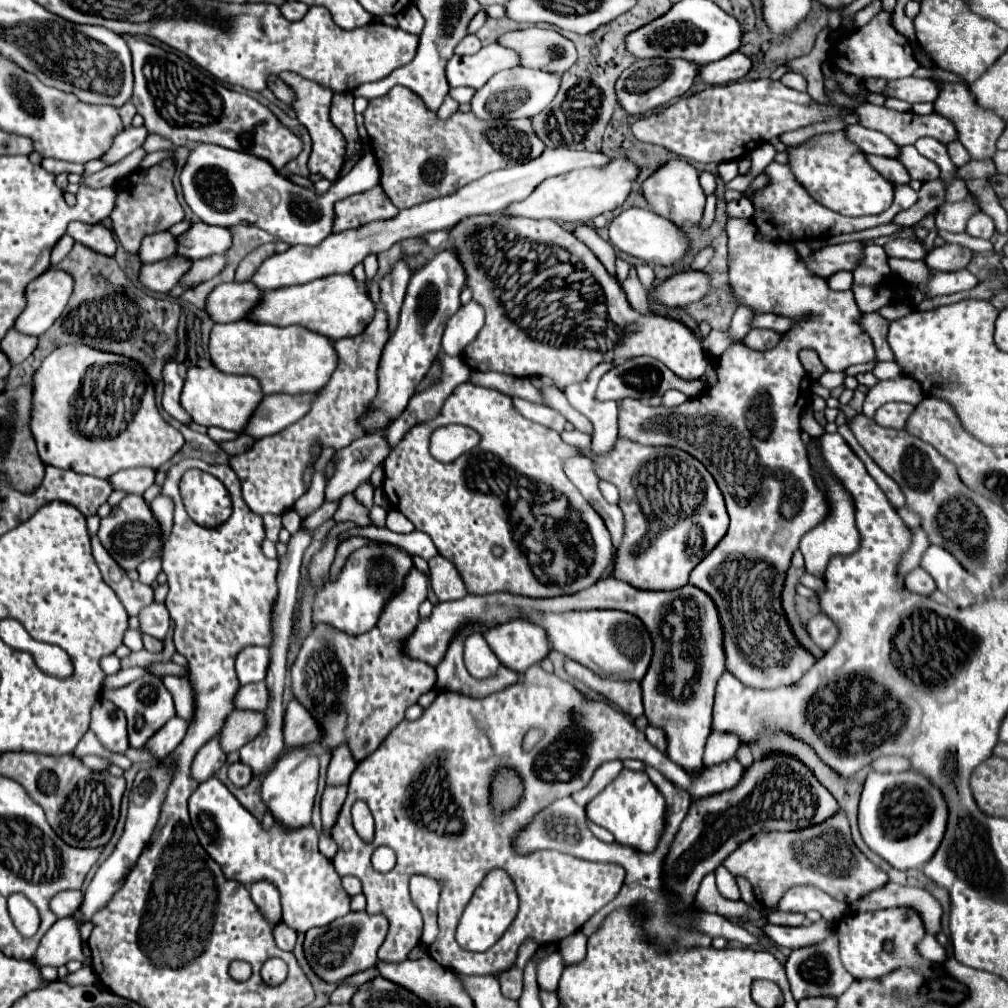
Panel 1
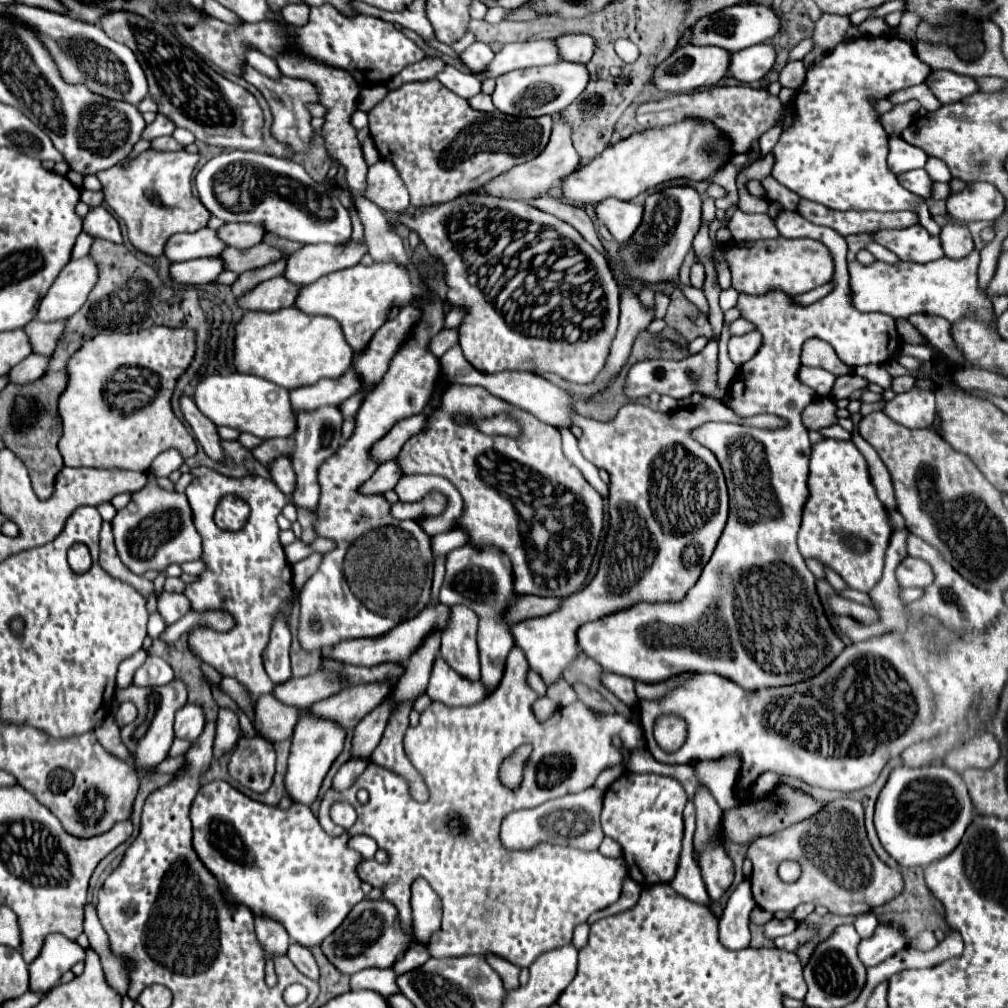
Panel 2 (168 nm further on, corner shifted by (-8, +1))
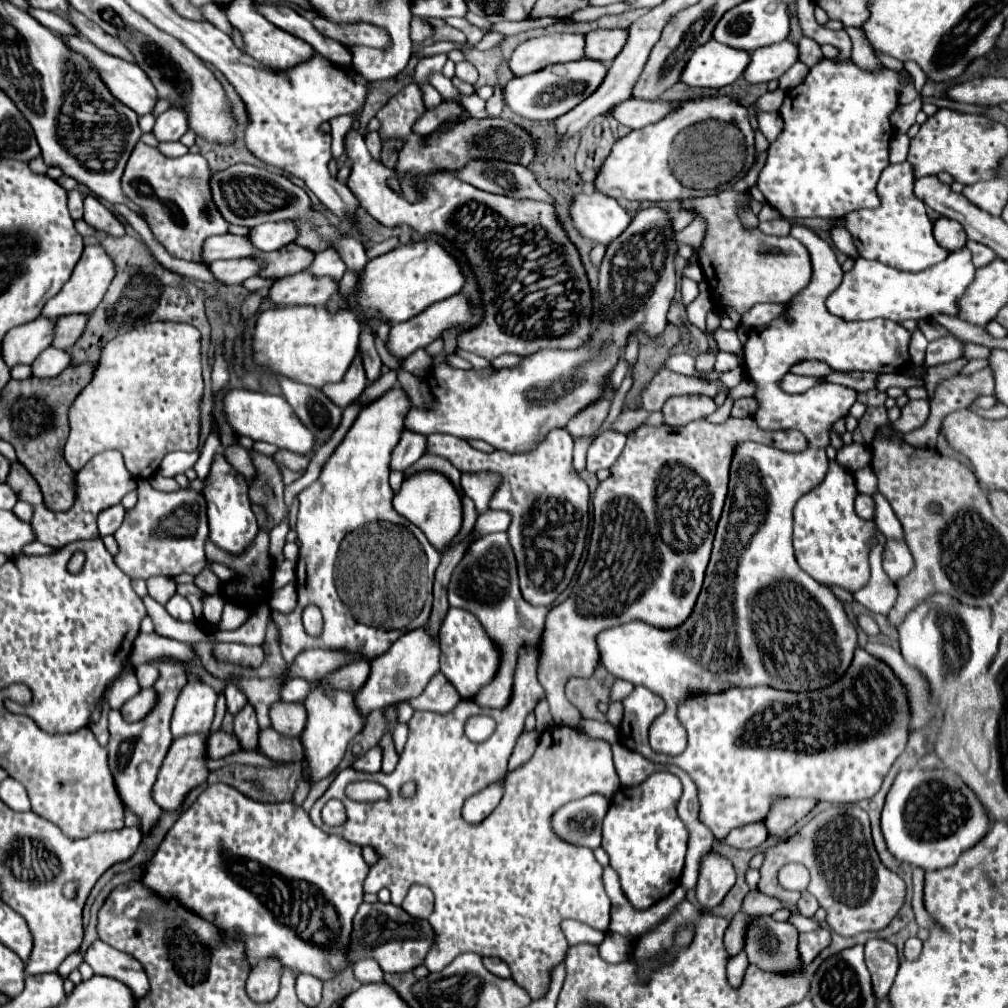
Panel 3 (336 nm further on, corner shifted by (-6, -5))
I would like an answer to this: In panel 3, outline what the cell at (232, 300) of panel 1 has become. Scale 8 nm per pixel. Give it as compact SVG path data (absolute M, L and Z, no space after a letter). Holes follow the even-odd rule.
M308 271L276 279L270 287L268 299L274 305L316 305L322 307L338 293L338 283L330 277L312 277Z

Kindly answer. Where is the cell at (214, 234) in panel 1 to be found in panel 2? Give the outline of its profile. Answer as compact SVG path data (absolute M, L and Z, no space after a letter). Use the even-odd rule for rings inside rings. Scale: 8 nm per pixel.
M226 223L224 227L220 227L218 233L220 233L220 237L224 237L224 241L228 241L230 247L248 249L252 245L258 245L268 231L258 223L244 223L244 225Z

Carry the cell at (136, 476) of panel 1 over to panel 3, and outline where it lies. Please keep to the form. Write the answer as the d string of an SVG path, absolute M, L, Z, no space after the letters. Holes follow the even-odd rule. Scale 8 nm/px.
M182 451L170 453L170 455L166 455L166 457L162 459L158 473L160 473L162 477L174 477L174 475L178 475L178 473L188 471L188 469L196 463L196 459L198 459L198 451L192 451L192 453L182 453Z

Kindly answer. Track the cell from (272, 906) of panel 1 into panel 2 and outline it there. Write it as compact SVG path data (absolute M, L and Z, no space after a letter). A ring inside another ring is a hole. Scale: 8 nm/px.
M256 917L256 939L266 953L266 985L272 987L276 985L274 959L286 955L290 937L280 925L276 925L276 921L260 921L260 917Z

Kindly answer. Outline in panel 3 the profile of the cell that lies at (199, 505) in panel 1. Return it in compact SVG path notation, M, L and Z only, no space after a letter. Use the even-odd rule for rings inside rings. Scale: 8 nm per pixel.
M216 453L212 461L212 469L206 477L206 485L200 493L208 505L206 511L208 511L208 525L210 525L210 541L226 549L228 553L242 553L244 547L256 537L258 531L258 523L248 499L246 479L242 479L242 475L238 475L238 471L230 467L230 463L222 453Z

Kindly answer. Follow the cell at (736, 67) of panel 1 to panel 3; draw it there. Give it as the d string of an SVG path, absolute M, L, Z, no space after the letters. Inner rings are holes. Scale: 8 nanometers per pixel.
M782 41L778 45L760 47L750 53L750 63L744 71L744 79L748 83L768 83L778 79L786 69L790 69L798 59L798 49L790 41Z

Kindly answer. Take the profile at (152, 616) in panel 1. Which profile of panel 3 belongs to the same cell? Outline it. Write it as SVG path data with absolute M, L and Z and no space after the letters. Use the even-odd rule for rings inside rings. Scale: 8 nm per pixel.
M174 595L170 597L170 601L166 603L166 611L180 621L194 621L194 613L192 613L192 605L182 597L182 595Z

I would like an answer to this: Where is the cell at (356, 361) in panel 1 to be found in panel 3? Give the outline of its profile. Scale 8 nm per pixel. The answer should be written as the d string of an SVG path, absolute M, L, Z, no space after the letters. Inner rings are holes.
M454 295L450 299L444 299L444 301L438 301L438 303L430 305L426 311L422 311L422 315L416 315L414 319L408 319L406 323L392 325L392 329L388 333L388 339L386 339L386 349L392 357L402 361L402 359L406 359L406 355L414 353L416 349L428 347L450 325L458 325L458 327L468 327L470 325L470 301L468 301L468 297Z

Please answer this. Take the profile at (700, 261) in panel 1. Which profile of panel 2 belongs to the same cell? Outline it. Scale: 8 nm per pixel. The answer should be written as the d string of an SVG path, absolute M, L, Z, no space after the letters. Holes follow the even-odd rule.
M694 263L694 265L692 265L692 271L690 271L690 283L692 283L692 287L702 289L702 285L704 285L704 267L702 267L700 263Z

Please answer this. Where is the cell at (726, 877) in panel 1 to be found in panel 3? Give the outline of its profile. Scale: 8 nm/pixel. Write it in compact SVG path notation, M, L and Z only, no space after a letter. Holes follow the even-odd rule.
M744 951L730 957L730 961L728 961L728 979L730 979L732 987L738 987L742 983L742 975L744 975L746 967L748 967L748 959L746 959Z

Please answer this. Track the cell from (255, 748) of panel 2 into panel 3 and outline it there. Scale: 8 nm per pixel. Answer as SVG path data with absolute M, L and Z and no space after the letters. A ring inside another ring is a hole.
M246 705L236 717L234 717L234 735L244 751L256 751L258 749L258 723L256 713L250 705Z

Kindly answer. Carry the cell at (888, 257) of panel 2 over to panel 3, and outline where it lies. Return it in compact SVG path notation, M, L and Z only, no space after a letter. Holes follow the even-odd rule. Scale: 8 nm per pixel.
M832 229L832 241L836 243L836 247L840 251L844 251L848 257L852 259L858 259L858 249L854 247L854 241L852 241L852 235L846 231L846 229Z

